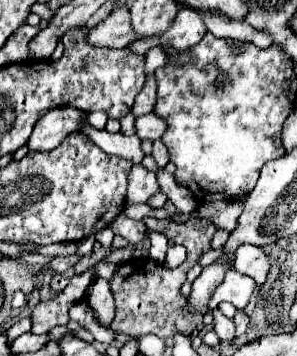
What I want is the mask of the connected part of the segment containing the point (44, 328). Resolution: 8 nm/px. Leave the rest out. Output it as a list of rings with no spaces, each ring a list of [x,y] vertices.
[[[88,271],[73,276],[73,280],[67,284],[65,290],[61,290],[55,298],[40,301],[32,311],[32,328],[34,334],[48,333],[53,326],[65,326],[69,322],[69,308],[85,298],[85,292],[92,282]]]

